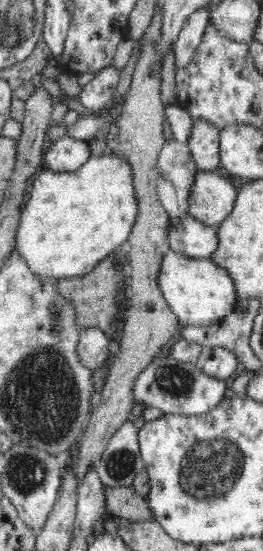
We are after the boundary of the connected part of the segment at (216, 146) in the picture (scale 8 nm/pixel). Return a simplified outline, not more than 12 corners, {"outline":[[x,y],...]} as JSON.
{"outline":[[196,121],[187,152],[197,170],[217,171],[221,132]]}

